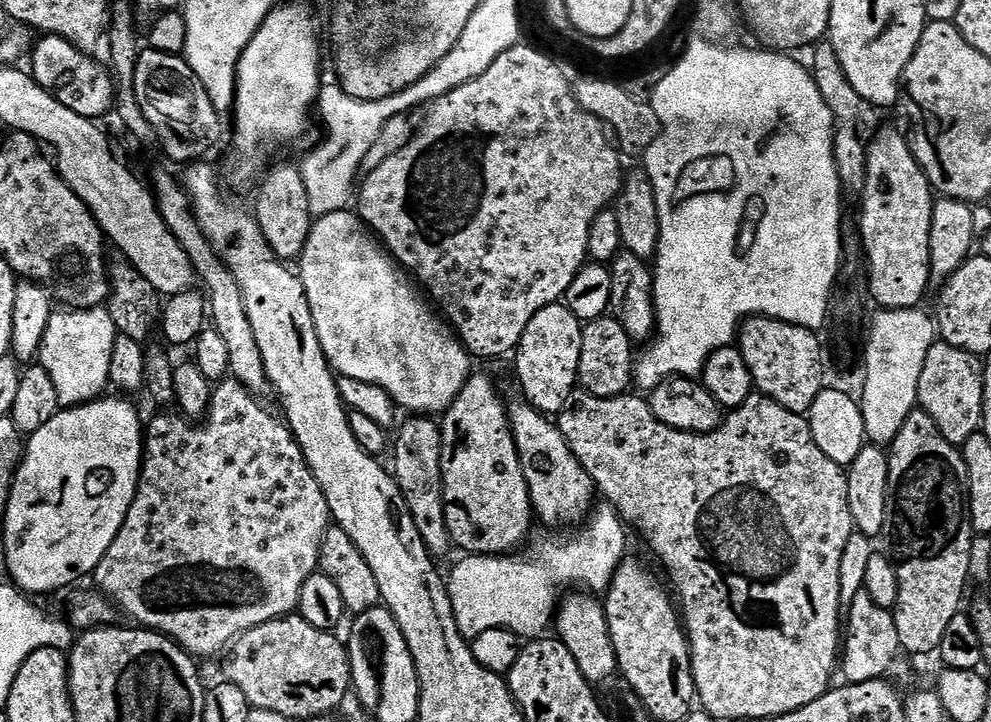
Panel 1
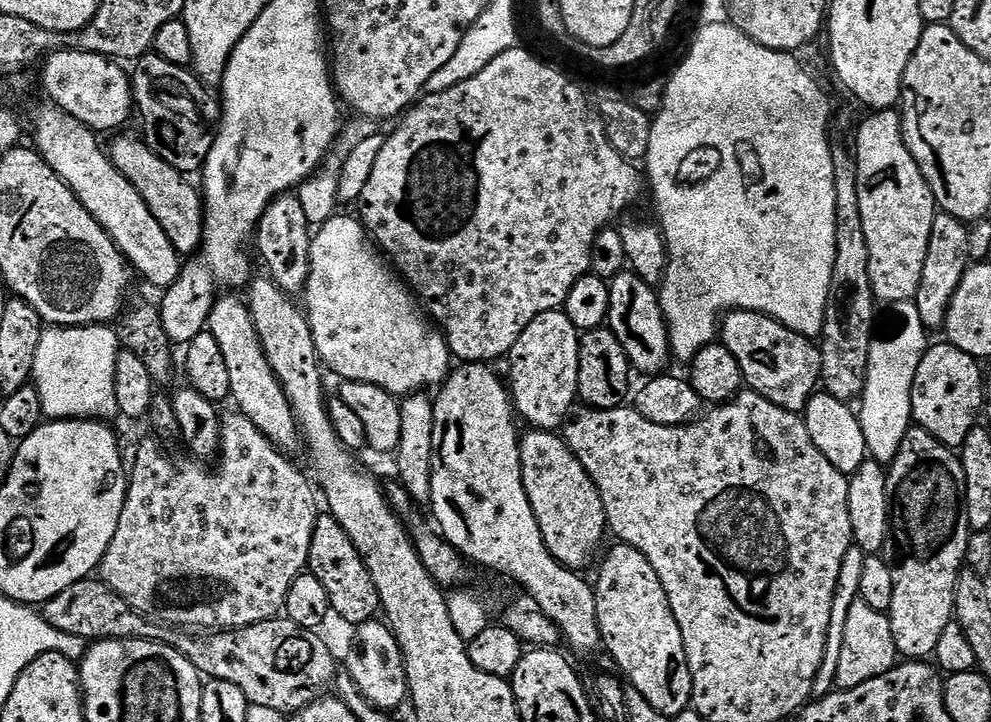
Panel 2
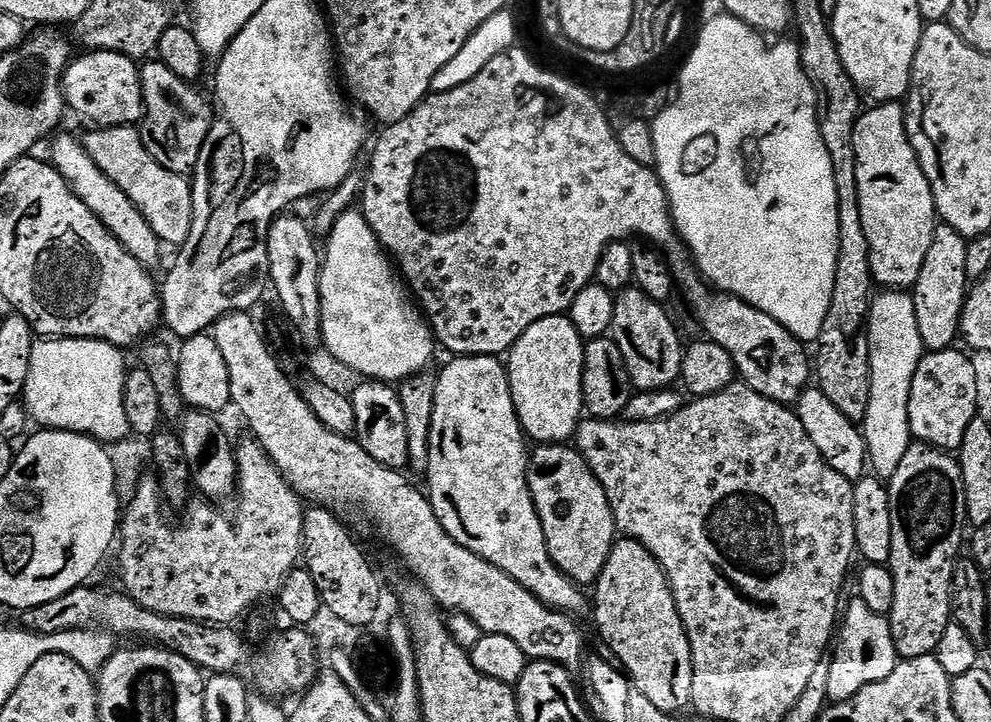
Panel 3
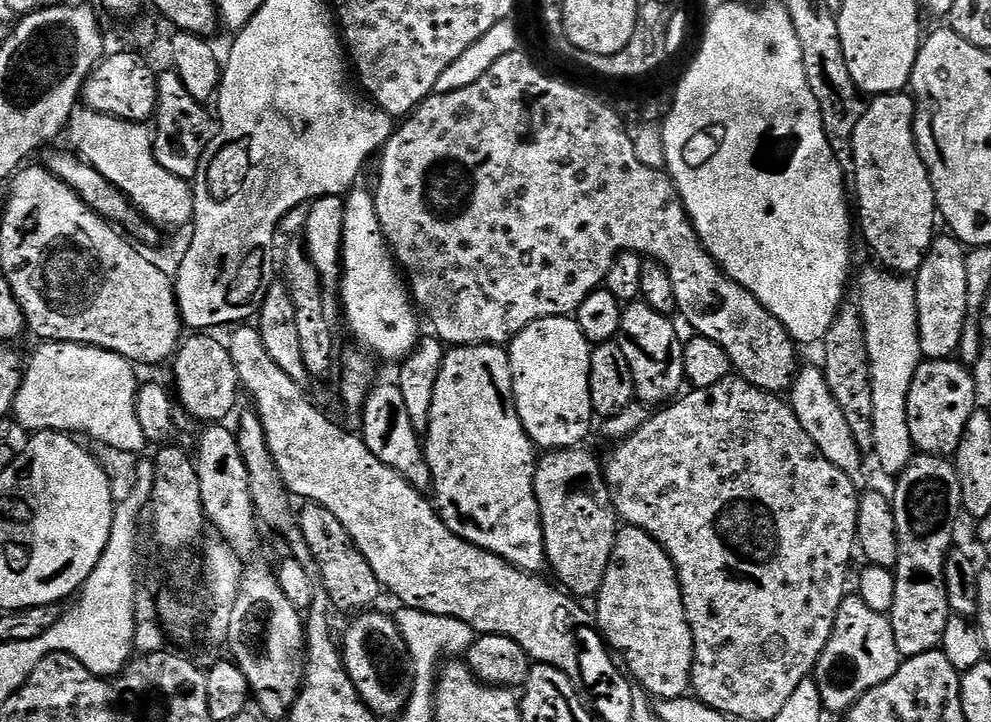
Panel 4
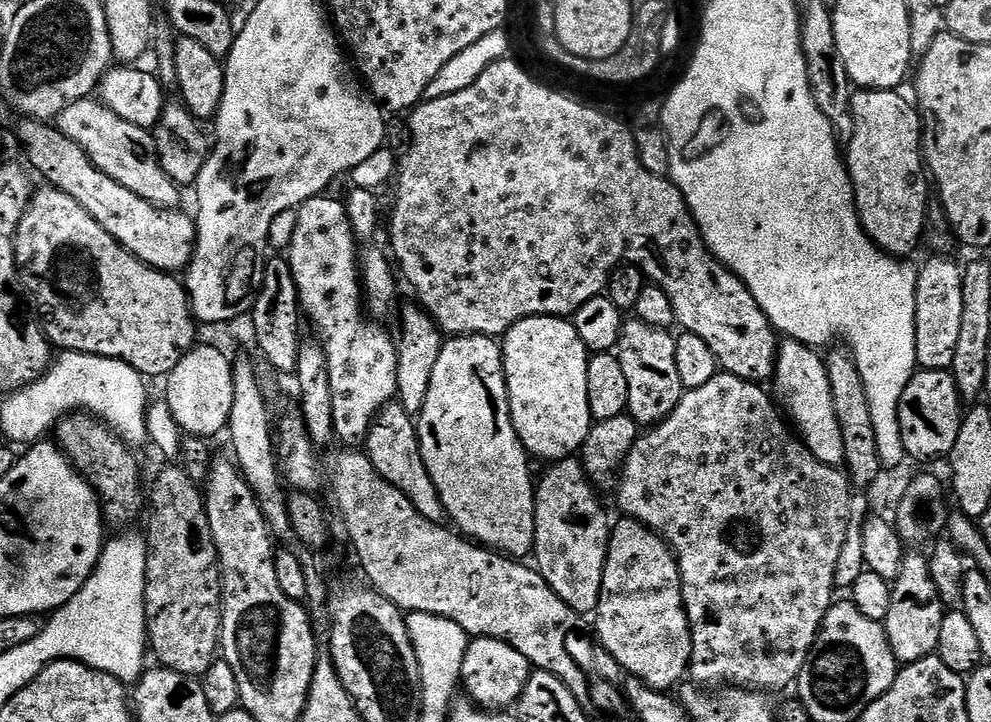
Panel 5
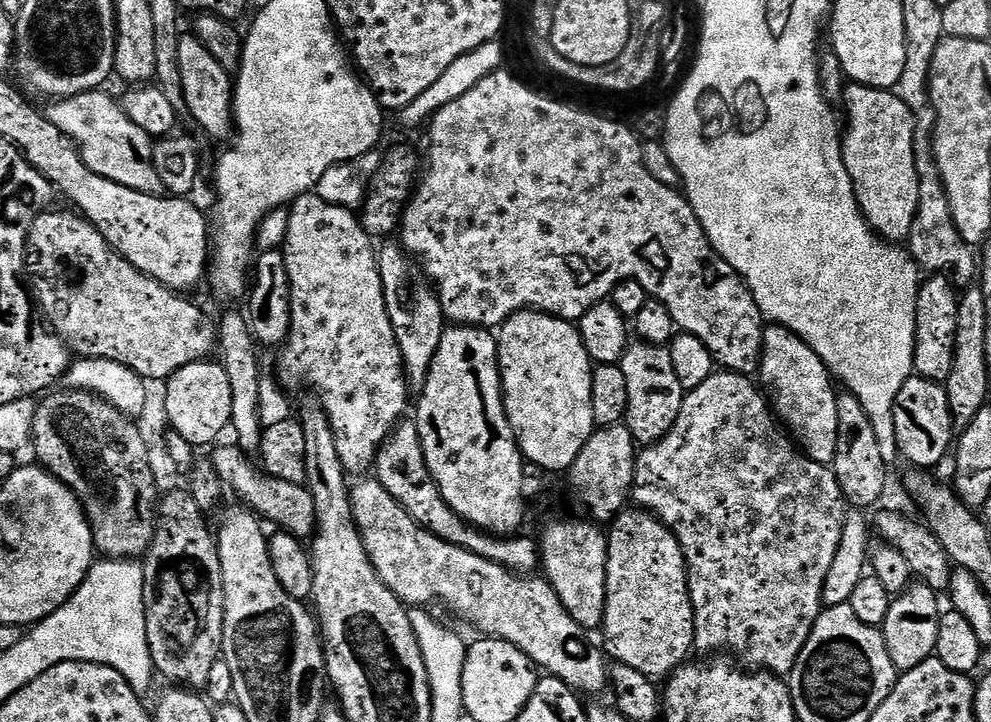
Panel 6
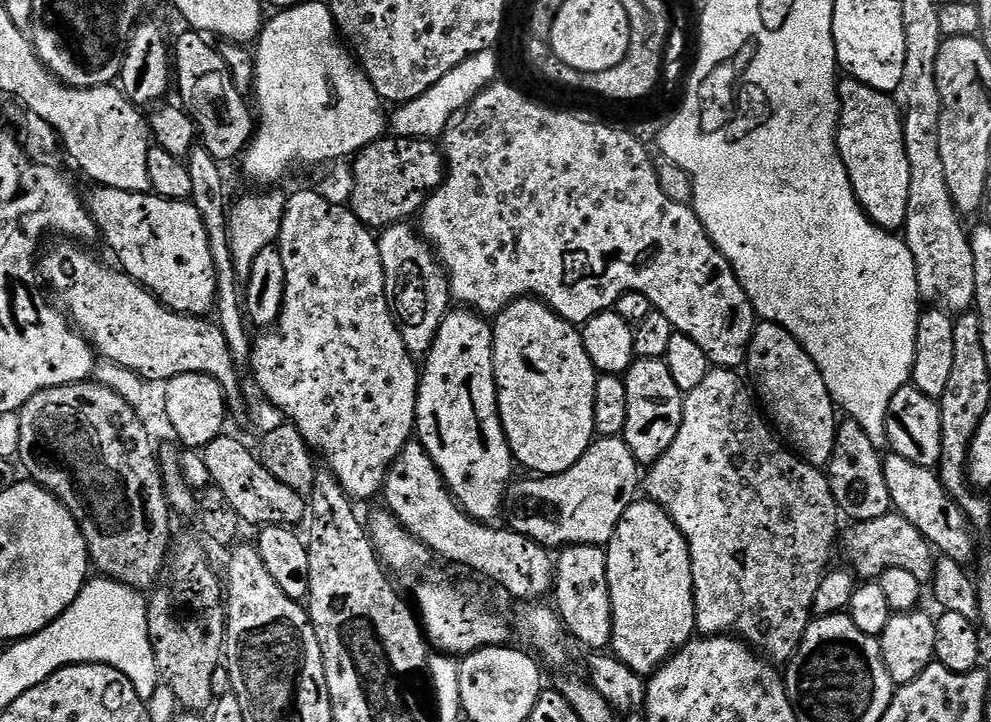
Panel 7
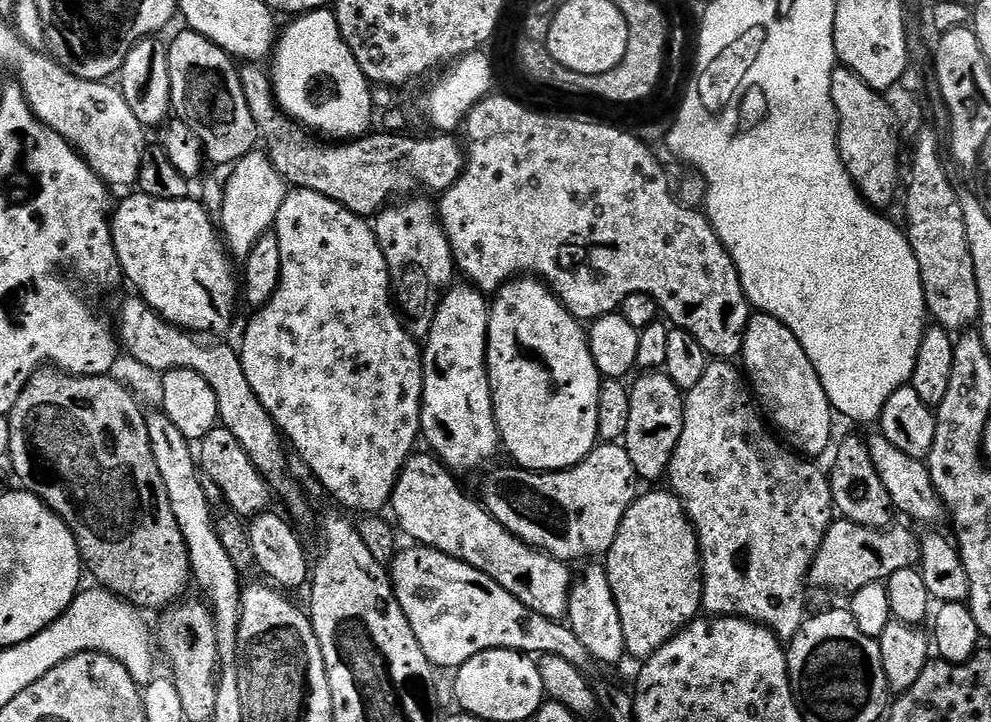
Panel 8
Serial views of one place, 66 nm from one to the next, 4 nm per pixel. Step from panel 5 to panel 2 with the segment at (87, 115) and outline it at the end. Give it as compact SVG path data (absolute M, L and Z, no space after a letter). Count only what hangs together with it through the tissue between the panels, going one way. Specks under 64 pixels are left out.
M119 136L115 137L117 140L112 148L110 144L112 165L127 178L134 190L138 190L138 194L142 194L146 206L150 206L150 214L158 218L162 230L166 230L166 238L170 238L181 257L197 255L204 242L204 202L197 185L195 188L185 173L174 170L170 162L158 158L158 154L154 154L154 150L150 150L143 139Z

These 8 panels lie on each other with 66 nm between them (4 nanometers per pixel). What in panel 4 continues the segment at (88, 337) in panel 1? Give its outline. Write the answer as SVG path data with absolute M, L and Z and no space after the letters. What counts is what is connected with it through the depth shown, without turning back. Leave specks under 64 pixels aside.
M44 342L39 346L41 348L33 354L29 364L27 361L24 368L24 380L20 383L14 405L15 423L29 428L27 431L32 434L38 432L80 434L76 432L85 432L90 439L97 440L105 449L113 448L137 454L143 453L146 441L142 428L138 424L138 416L135 414L138 372L132 361L122 358L110 350L88 348L85 344Z

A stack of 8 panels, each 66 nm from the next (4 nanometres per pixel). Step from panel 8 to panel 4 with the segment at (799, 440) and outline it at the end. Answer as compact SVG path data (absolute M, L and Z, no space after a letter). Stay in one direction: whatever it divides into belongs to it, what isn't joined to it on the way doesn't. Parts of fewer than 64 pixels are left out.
M819 367L804 368L797 371L790 389L790 407L792 413L802 424L802 430L810 436L814 446L829 460L838 470L849 474L856 474L860 468L860 450L858 442L846 426L846 420L842 418L842 412L838 410L838 402L834 402L834 394L830 394L830 388L826 386L823 371Z

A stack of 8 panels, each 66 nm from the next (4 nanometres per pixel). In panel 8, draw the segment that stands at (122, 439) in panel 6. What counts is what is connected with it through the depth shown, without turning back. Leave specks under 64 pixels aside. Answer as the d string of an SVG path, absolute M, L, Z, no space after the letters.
M45 366L34 373L30 382L22 390L18 402L12 407L7 417L8 429L10 430L10 446L8 447L7 459L10 463L10 472L13 477L20 479L19 487L26 492L33 492L43 504L74 534L76 545L80 551L83 567L93 576L99 587L108 589L115 596L121 596L128 603L136 605L141 610L147 608L160 608L167 610L173 604L183 601L186 593L184 591L193 583L192 567L186 550L186 542L182 538L182 530L178 530L178 522L174 518L174 510L170 510L170 498L166 494L166 486L162 482L162 474L158 474L158 462L154 462L154 450L150 446L150 434L148 433L148 421L146 412L136 405L137 397L124 389L125 385L119 380L112 380L106 376L69 376L51 366Z

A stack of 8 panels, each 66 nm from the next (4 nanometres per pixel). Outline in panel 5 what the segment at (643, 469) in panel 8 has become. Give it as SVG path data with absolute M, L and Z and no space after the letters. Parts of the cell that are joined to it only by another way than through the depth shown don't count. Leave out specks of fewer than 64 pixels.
M628 319L623 321L620 342L614 349L615 356L622 362L630 389L627 415L637 425L655 426L672 413L686 391L682 386L682 377L678 375L678 361L674 358L676 336L667 328L646 326L646 322L641 320Z

